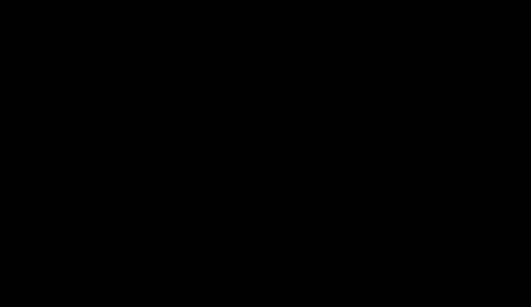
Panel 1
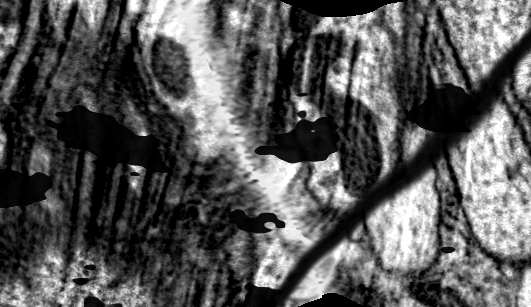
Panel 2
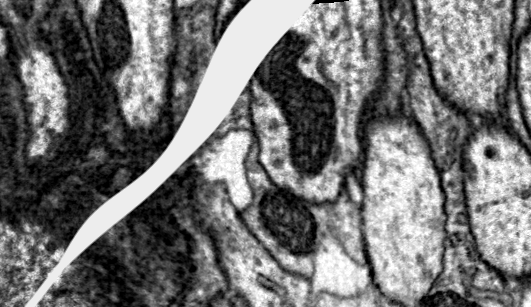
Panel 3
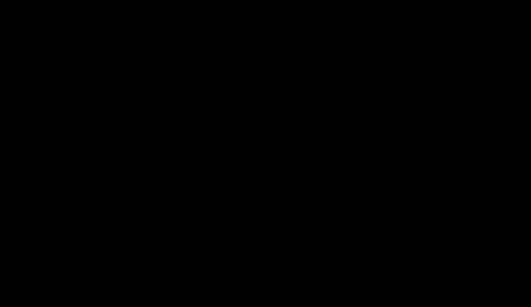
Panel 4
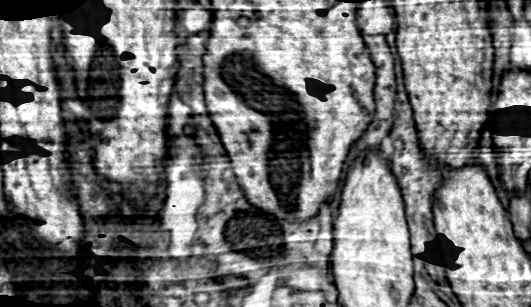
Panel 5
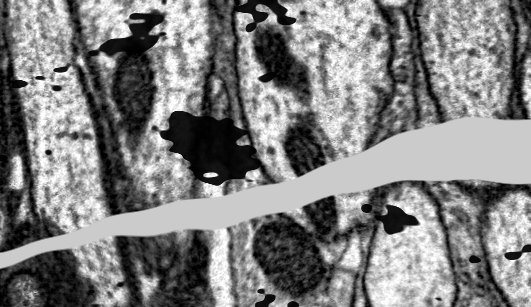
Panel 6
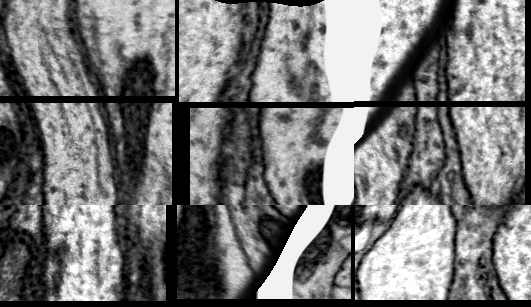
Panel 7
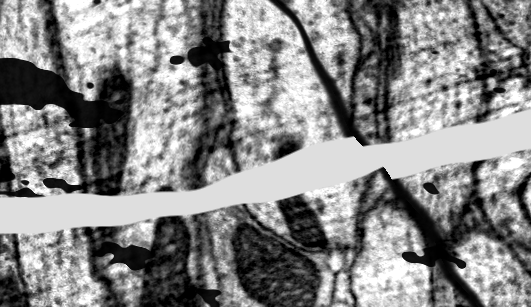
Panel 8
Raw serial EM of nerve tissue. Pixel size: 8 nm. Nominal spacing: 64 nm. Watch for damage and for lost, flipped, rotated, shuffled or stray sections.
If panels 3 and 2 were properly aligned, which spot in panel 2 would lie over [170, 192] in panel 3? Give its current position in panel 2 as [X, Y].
[211, 223]

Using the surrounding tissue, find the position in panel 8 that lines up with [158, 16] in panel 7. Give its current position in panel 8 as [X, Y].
[122, 5]

